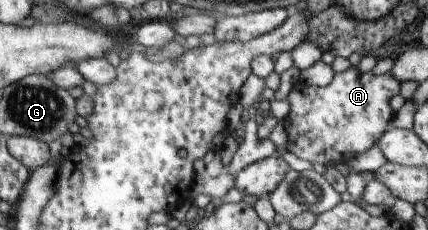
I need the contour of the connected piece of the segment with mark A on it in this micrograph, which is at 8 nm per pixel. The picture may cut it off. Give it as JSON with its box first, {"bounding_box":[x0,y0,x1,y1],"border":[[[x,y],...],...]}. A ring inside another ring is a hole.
{"bounding_box":[276,66,399,167],"border":[[[349,66],[342,72],[333,73],[326,87],[304,84],[299,78],[286,95],[289,105],[284,119],[286,143],[276,147],[276,155],[291,153],[310,163],[324,167],[346,164],[349,159],[362,155],[390,124],[394,112],[388,101],[398,94],[399,81],[390,71],[374,75],[372,71],[361,73]]]}

